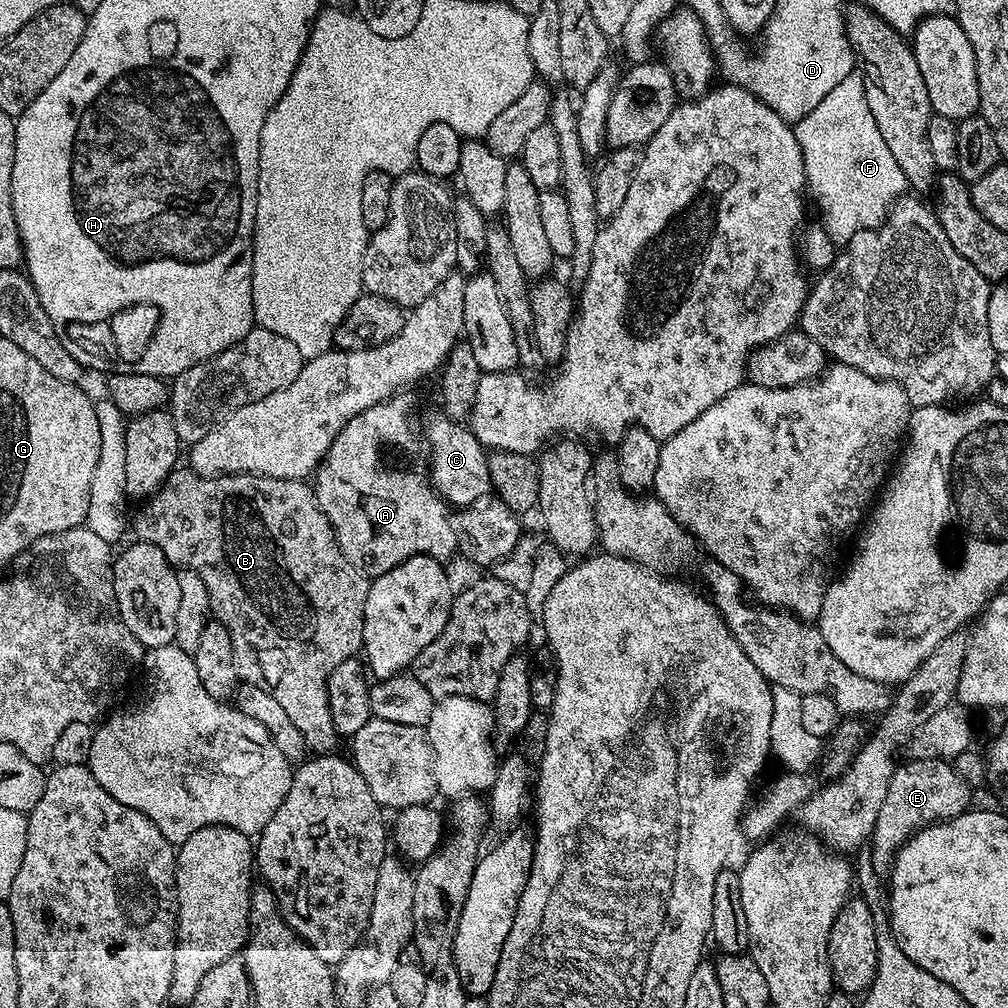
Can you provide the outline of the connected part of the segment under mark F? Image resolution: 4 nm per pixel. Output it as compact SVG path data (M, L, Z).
M854 72L844 78L806 118L795 121L793 128L803 150L805 179L820 200L828 234L836 240L847 240L854 233L880 225L896 200L907 191L908 183L870 113L863 77Z

